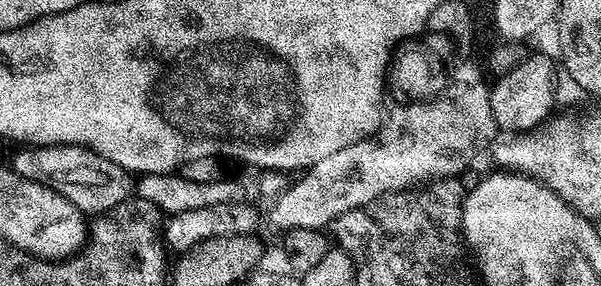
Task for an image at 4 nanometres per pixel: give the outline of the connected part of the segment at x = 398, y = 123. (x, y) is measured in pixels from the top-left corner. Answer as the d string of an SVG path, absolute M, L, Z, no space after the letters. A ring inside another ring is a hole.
M459 57L455 58L455 71L445 79L443 89L429 97L385 97L385 114L377 134L307 168L266 212L265 223L278 233L327 229L345 213L369 205L390 191L406 191L428 181L462 176L462 171L490 145L497 128L484 72ZM467 106L480 107L479 128L472 135L467 135L459 120Z

